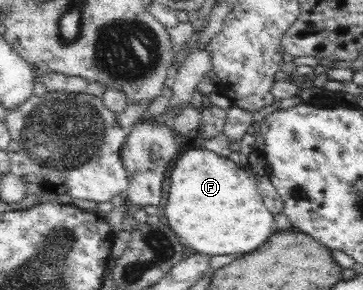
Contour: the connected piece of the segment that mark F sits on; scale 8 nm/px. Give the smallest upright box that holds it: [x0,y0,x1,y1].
[164,144,276,255]

